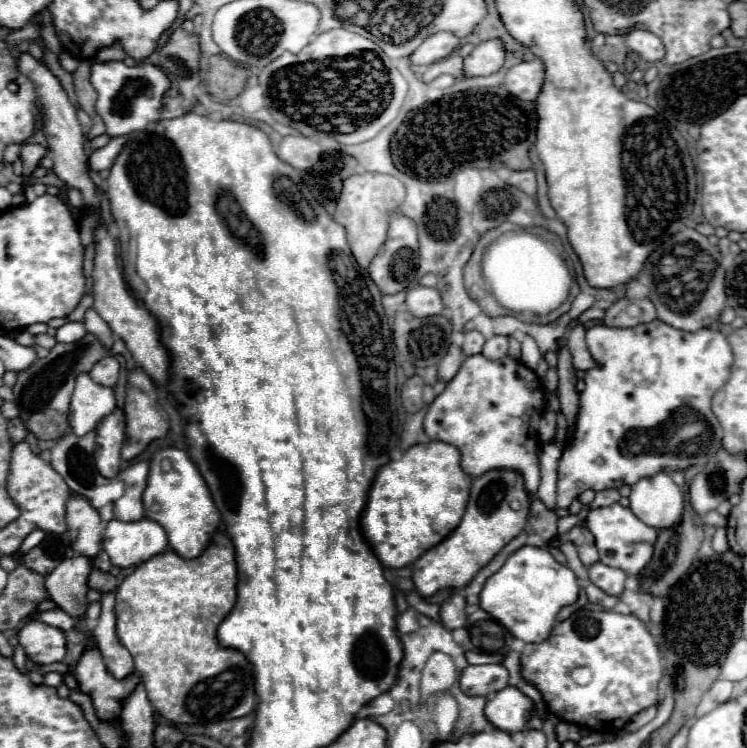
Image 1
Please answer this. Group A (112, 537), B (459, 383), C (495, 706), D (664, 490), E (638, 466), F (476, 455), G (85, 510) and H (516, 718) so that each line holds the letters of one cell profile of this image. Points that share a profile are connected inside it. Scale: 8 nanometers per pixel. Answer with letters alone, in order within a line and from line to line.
A
B F
C H
D
E
G

